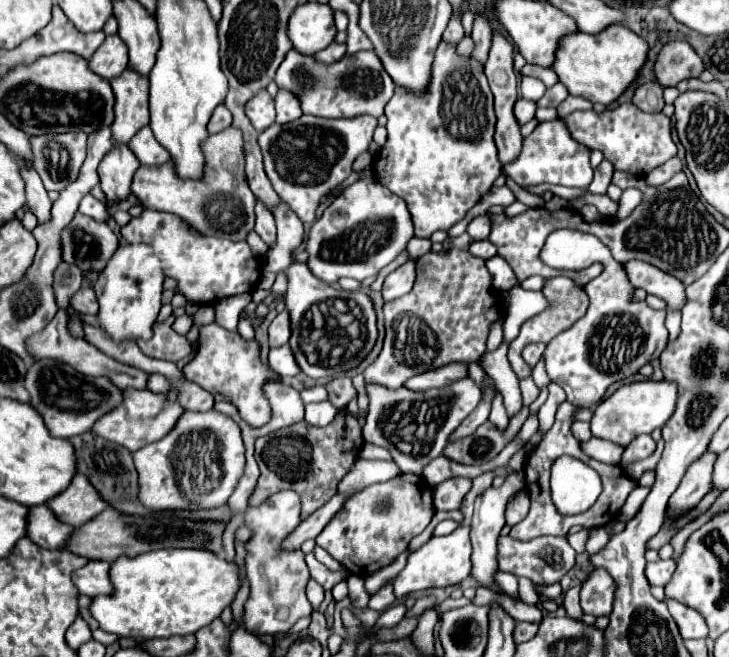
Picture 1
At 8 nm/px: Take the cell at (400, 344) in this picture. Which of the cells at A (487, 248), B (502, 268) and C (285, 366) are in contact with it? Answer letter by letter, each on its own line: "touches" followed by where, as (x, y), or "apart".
A: touches (475, 255)
B: touches (490, 277)
C: apart

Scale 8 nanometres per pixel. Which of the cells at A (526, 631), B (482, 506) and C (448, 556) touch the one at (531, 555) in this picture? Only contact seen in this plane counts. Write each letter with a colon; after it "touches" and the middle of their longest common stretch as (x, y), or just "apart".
A: apart
B: touches (496, 552)
C: apart

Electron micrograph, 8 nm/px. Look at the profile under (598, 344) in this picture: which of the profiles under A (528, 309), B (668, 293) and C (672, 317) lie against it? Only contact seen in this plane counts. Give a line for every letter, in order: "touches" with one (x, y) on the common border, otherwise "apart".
A: apart
B: touches (627, 276)
C: touches (665, 325)

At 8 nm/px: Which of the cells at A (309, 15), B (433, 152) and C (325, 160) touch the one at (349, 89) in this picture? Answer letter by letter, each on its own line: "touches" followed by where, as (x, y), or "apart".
A: touches (302, 52)
B: touches (389, 100)
C: touches (341, 117)

